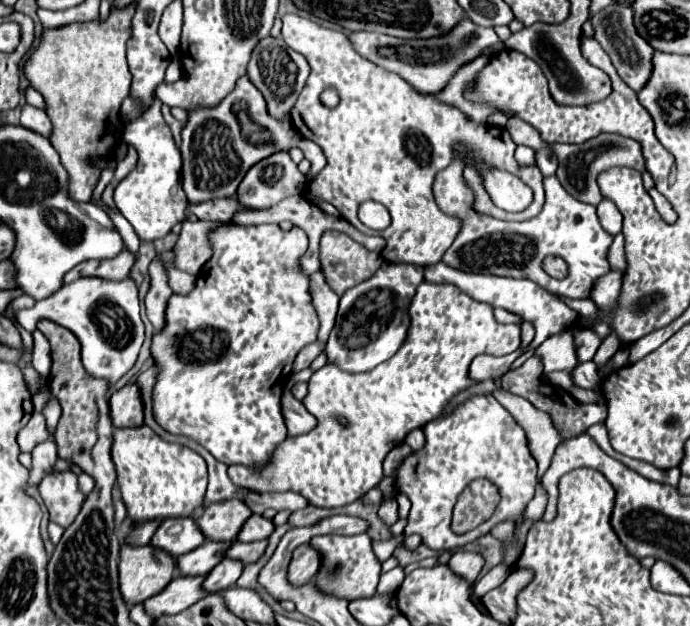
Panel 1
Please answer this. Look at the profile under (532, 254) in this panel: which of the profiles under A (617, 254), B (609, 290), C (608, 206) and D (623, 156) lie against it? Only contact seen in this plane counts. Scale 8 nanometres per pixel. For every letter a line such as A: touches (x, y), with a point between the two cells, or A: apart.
A: touches (607, 254)
B: touches (595, 280)
C: touches (600, 223)
D: touches (574, 197)

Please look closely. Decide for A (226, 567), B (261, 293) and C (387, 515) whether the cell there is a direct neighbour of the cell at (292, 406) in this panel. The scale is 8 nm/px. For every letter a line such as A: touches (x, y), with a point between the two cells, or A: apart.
A: apart
B: touches (281, 410)
C: apart

